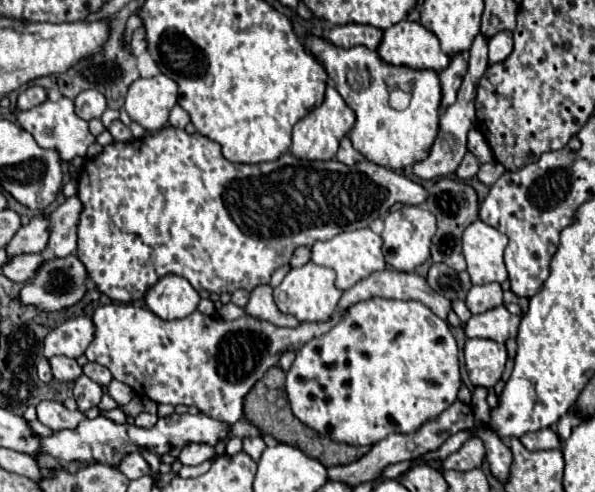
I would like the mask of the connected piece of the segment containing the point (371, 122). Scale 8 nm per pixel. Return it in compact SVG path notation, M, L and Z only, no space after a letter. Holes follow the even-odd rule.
M311 37L305 41L309 51L321 59L325 71L335 81L337 91L345 99L345 103L355 111L355 125L349 133L353 147L371 163L377 163L387 169L405 169L411 163L417 163L427 157L427 149L431 147L437 125L439 125L439 103L441 103L441 83L435 71L413 71L409 67L391 67L383 63L377 51L367 47L337 47L319 37ZM349 73L355 73L355 87L349 83ZM415 81L411 89L411 103L405 111L395 111L389 107L389 85L407 85Z

